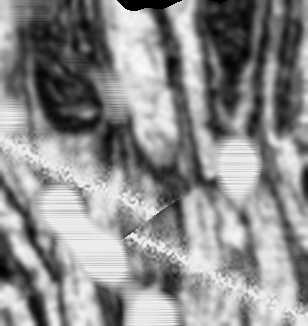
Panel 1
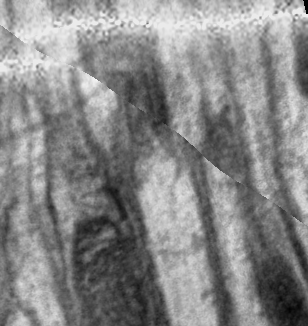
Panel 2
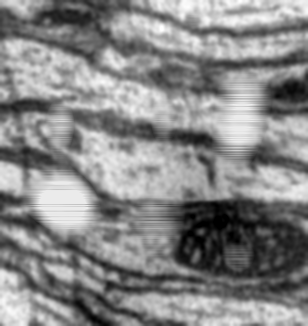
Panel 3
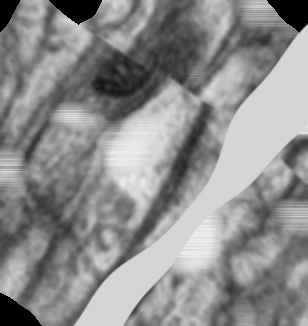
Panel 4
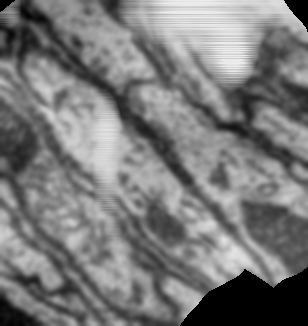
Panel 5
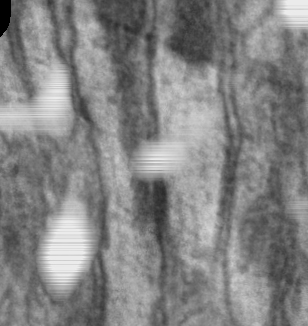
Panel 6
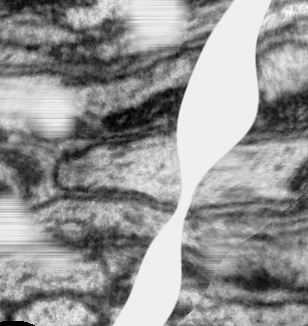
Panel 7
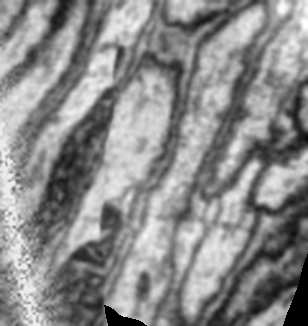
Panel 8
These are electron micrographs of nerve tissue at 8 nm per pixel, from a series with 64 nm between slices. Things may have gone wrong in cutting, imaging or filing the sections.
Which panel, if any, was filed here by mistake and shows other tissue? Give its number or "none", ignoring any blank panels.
none

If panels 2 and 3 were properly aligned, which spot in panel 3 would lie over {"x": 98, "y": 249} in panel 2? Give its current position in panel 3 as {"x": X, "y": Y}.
{"x": 212, "y": 249}

